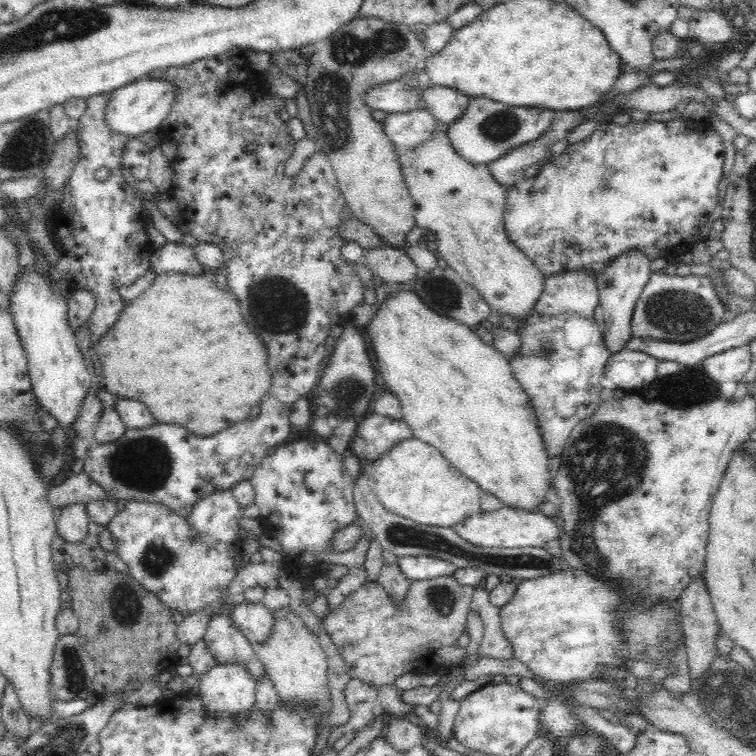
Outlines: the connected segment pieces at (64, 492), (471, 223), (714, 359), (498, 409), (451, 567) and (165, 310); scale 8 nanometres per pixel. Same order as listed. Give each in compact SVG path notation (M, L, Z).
M81 471L79 474L66 478L59 486L49 484L47 500L53 508L64 508L75 503L88 503L108 499L106 490Z
M438 130L432 136L431 140L422 142L420 146L416 146L416 148L404 152L404 154L398 154L398 161L400 161L400 169L402 169L402 175L404 175L404 182L410 191L412 201L414 201L415 224L418 225L418 227L423 228L423 230L434 232L434 236L436 236L435 243L437 256L446 260L449 268L452 268L456 274L466 281L466 283L473 286L480 293L480 296L488 303L491 310L497 310L504 316L512 316L515 322L523 320L526 316L530 316L530 314L532 314L532 311L530 310L534 308L536 302L538 302L538 298L540 298L540 294L542 294L546 277L538 271L535 262L532 262L532 260L510 241L506 234L504 228L504 210L509 188L492 178L492 173L490 173L490 169L488 169L488 164L473 165L464 160L452 146L447 134L439 132Z
M738 346L705 358L702 369L716 382L719 398L732 398L739 381L742 381L748 372L751 362L749 348Z
M406 289L390 295L379 306L377 313L366 325L368 325L366 334L370 337L372 350L374 350L374 354L378 359L378 370L382 378L384 378L386 386L390 388L390 392L396 394L396 398L400 401L404 422L412 429L413 437L420 438L422 442L428 442L432 446L438 446L442 456L450 462L454 469L458 470L466 478L476 482L482 493L496 496L504 506L524 511L539 511L540 505L545 502L546 492L552 489L552 474L550 474L550 468L548 467L548 453L544 449L544 441L542 441L542 435L540 435L540 427L538 426L538 421L536 421L536 413L532 409L532 403L528 400L528 394L524 392L520 383L516 381L508 359L502 356L492 345L485 344L476 335L475 328L432 310L420 300L414 289L409 291Z
M400 556L397 565L409 581L448 576L457 569L454 563L447 560L426 556Z
M180 272L158 273L152 284L140 296L137 296L125 306L116 324L103 337L100 337L99 342L93 345L92 348L99 355L98 361L101 363L103 370L100 379L108 392L117 397L140 400L148 406L148 410L159 423L180 424L192 434L201 437L209 437L224 431L237 422L246 422L250 418L250 410L260 404L260 400L268 392L268 388L272 386L272 371L268 367L268 351L262 339L252 331L244 320L240 305L233 293L229 289L219 288L214 281L214 277L211 278L207 274L193 276L192 274L182 274Z

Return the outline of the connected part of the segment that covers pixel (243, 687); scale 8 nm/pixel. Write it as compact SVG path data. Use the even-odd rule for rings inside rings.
M216 664L208 672L198 674L197 679L201 704L205 712L211 716L227 714L232 718L240 718L255 706L256 680L251 677L243 664Z

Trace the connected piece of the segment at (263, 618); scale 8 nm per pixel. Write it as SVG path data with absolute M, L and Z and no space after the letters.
M242 600L231 611L232 623L251 643L266 642L270 630L275 626L273 612L262 602L250 604Z

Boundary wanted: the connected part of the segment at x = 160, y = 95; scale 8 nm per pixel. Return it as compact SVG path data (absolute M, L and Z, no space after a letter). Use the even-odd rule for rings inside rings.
M142 77L109 93L104 119L113 132L128 138L151 131L158 132L161 122L167 118L174 104L174 98L176 98L176 87L172 83L164 79Z

